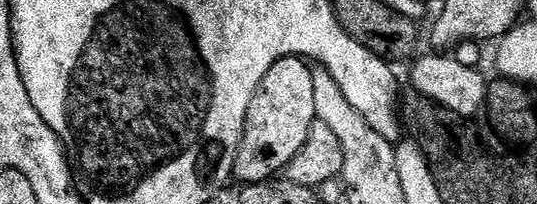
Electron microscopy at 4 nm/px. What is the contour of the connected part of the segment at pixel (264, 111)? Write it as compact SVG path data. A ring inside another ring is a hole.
M284 57L263 75L263 83L255 91L247 107L245 130L233 164L233 177L247 185L276 178L295 159L303 143L309 138L309 128L317 120L315 111L315 83L308 60Z

